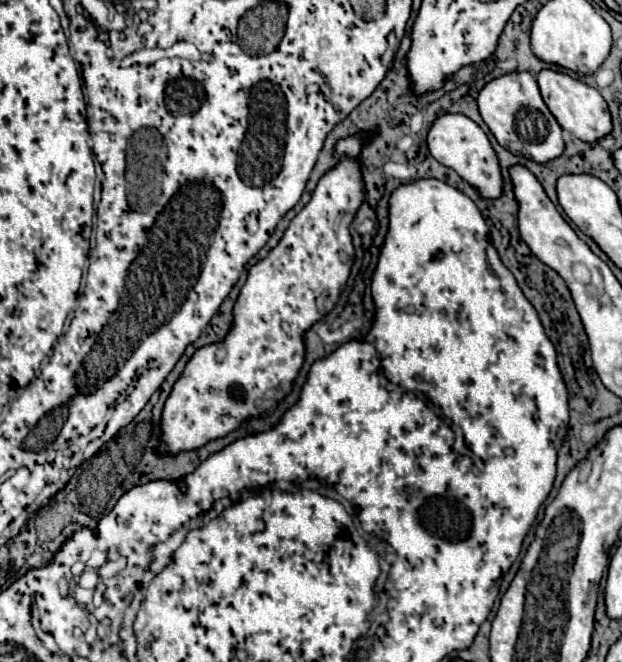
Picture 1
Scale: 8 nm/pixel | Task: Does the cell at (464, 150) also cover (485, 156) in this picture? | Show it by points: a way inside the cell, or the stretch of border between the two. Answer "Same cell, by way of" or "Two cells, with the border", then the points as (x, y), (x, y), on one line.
Same cell, by way of (476, 145)

